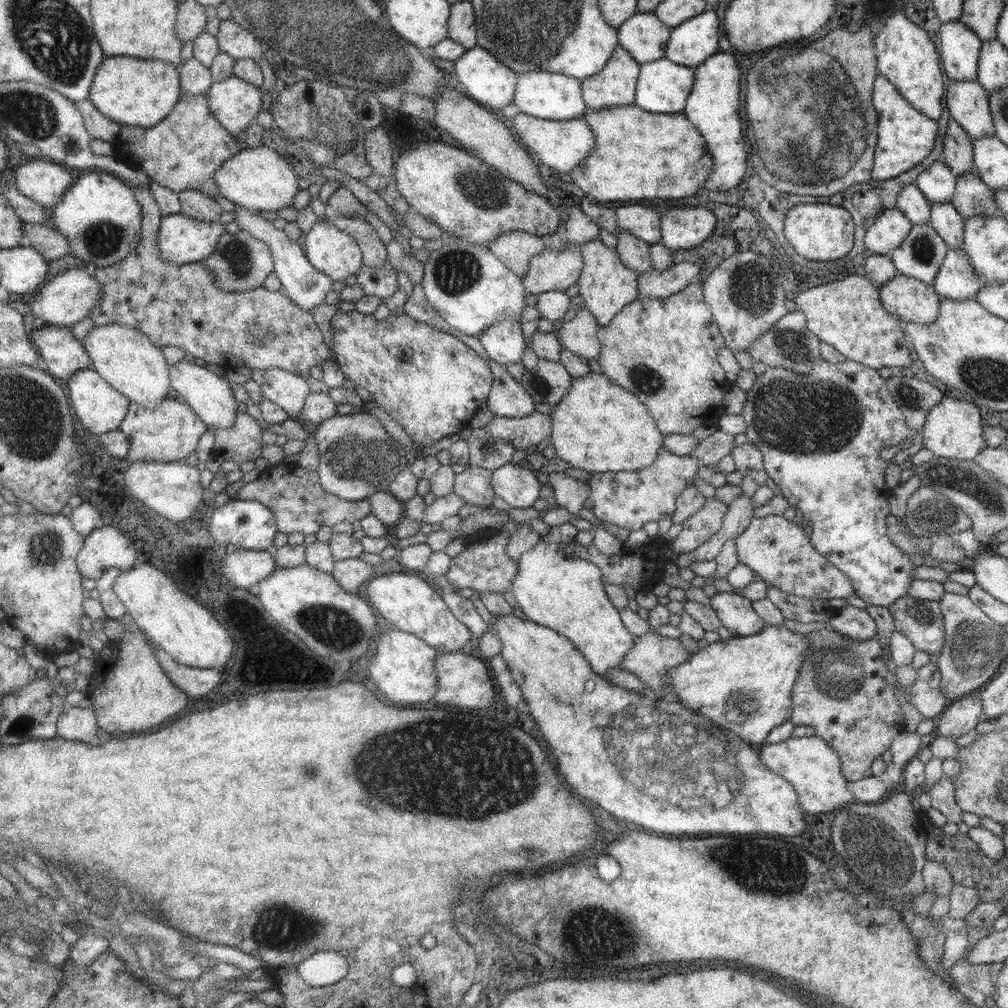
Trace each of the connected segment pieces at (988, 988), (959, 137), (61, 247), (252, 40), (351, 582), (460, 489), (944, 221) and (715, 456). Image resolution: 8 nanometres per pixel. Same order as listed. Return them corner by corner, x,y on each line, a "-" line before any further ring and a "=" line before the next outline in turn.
961,960
949,969
949,974
954,984
959,988
964,986
975,988
987,999
995,995
989,969
990,966
987,964
969,964
=
953,119
947,125
941,159
956,177
973,169
972,140
=
23,223
21,234
29,238
29,247
37,250
47,262
69,254
67,240
49,225
=
230,19
219,23
215,38
218,50
225,52
234,60
253,59
257,61
263,56
260,40
=
360,557
335,560
331,576
348,593
356,593
359,586
371,580
373,568
=
477,466
466,467
454,476
452,493
457,494
463,502
490,507
495,495
489,482
491,473
491,470
=
950,202
930,203
930,221
927,223
943,239
947,249
963,249
962,218
=
718,428
705,439
698,442
689,456
698,462
698,466
715,467
717,462
732,451
733,435
721,432

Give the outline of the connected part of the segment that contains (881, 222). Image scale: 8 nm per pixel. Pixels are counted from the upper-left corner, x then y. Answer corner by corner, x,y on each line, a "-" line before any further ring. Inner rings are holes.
897,208
881,210
864,235
864,249
870,255
889,256
911,229
911,222

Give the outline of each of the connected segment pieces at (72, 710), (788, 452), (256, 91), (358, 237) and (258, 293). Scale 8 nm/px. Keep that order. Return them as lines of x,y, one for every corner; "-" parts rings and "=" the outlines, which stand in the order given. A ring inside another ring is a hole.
66,705
56,723
56,735
63,740
94,743
97,738
96,716
91,708
=
819,358
817,363
813,363
813,367
807,374
797,374
790,372
781,367
767,367
761,375
756,376
751,388
746,392
746,401
741,416
746,422
747,442
756,446
762,454
762,463
767,476
773,480
776,487
781,491
781,497
787,501
789,507
799,508
802,518
806,524
811,526
810,543
813,548
821,553
825,560
833,565
837,570
841,571
851,581
855,596
858,596
866,604
873,606
888,607
903,596
907,596
909,586
914,581
912,577
914,565
909,561
909,555
904,554
899,548
895,547
887,535
887,527
885,527
885,516
889,514
889,502
887,498
891,495
891,490
887,488
884,481
884,472
887,461
879,458
879,450
885,446
897,446
905,438
911,438
911,445
908,448
900,449
895,453
892,462
899,465
906,460
908,456
915,454
922,445
922,434
920,431
911,430
906,424
901,409
893,400
891,393
888,391
886,380
879,377
876,369
862,366
857,362
846,359
843,363
832,364
=
235,75
221,79
219,82
213,81
204,92
206,96
207,110
211,116
231,135
236,137
239,132
243,132
252,122
261,108
260,87
253,86
=
329,216
325,223
351,236
362,253
362,265
367,268
379,268
387,262
385,237
378,234
367,222
349,217
=
147,184
136,186
133,190
141,212
140,239
134,250
125,258
109,266
95,268
90,274
97,280
102,296
100,304
94,306
88,316
94,326
127,326
141,331
157,348
174,346
193,358
205,361
207,365
214,364
233,370
239,366
245,366
250,370
275,368
306,379
309,378
310,368
321,367
323,362
331,358
330,350
324,344
311,312
301,310
281,290
269,292
258,287
249,291
223,292
213,284
213,274
205,270
203,262
176,265
161,260
156,241
162,215

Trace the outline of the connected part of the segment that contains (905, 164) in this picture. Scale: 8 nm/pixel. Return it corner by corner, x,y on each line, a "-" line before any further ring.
883,76
872,82
872,107
877,113
877,140
874,146
870,178
881,181
895,178
919,164
930,152
937,136
938,124
917,112

